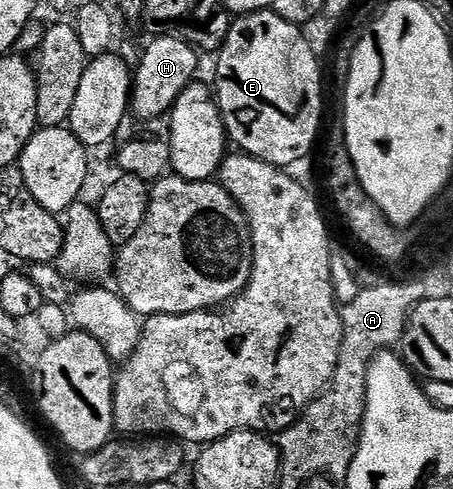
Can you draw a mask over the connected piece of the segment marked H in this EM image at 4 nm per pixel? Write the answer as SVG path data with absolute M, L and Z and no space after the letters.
M159 35L149 40L146 52L141 52L136 66L132 71L132 86L130 88L130 104L132 111L142 119L158 119L167 114L170 108L184 93L189 83L195 82L198 71L199 52L189 43L173 39L167 35Z

